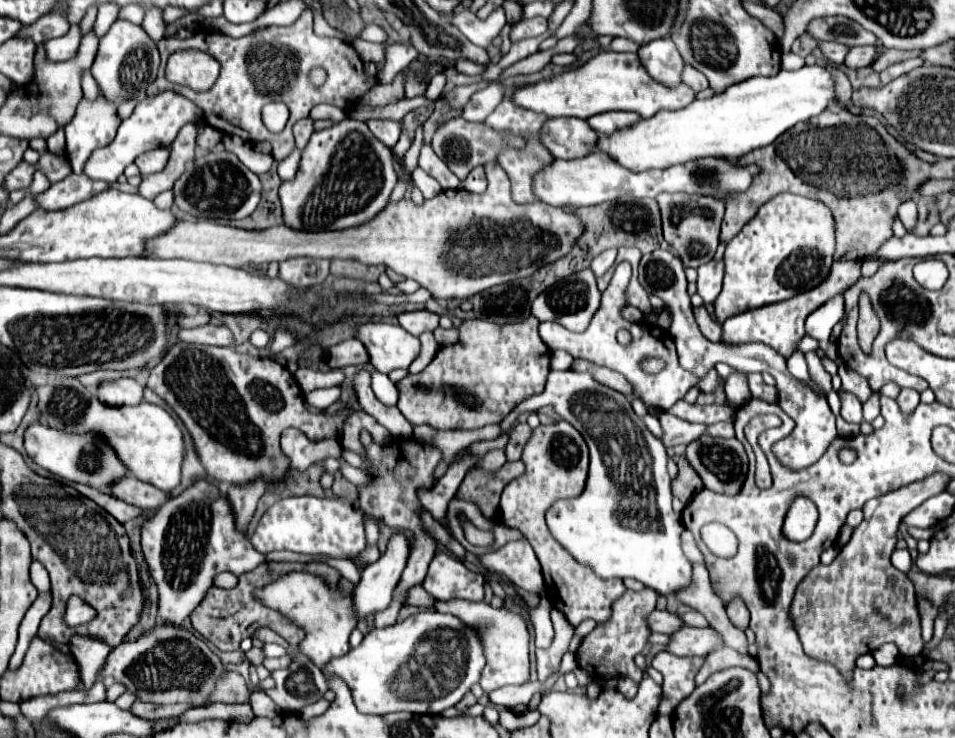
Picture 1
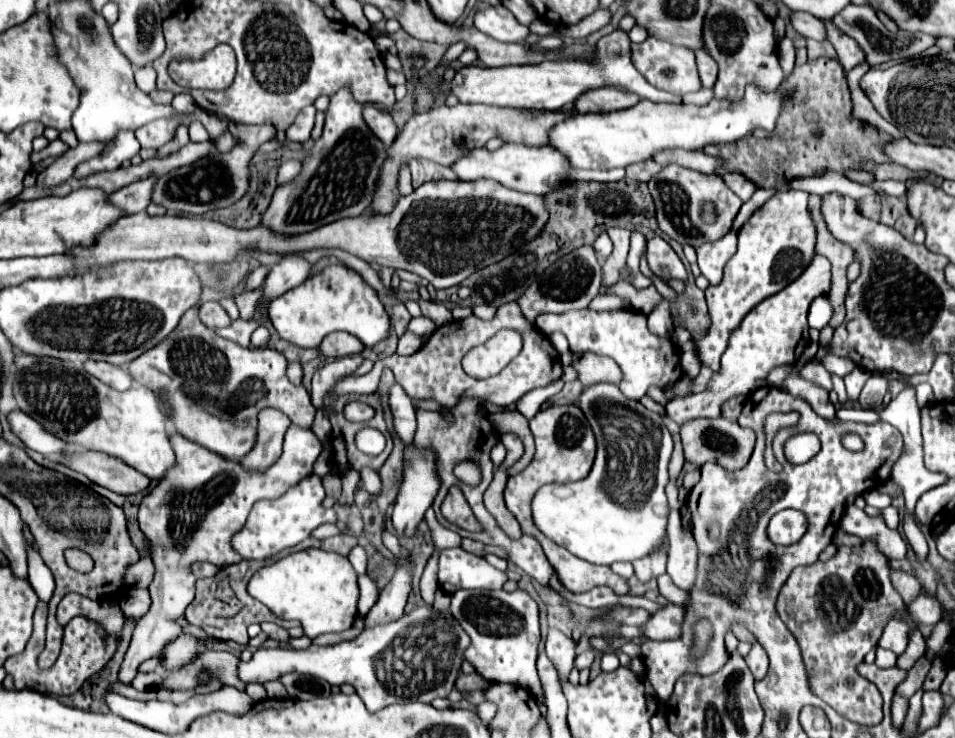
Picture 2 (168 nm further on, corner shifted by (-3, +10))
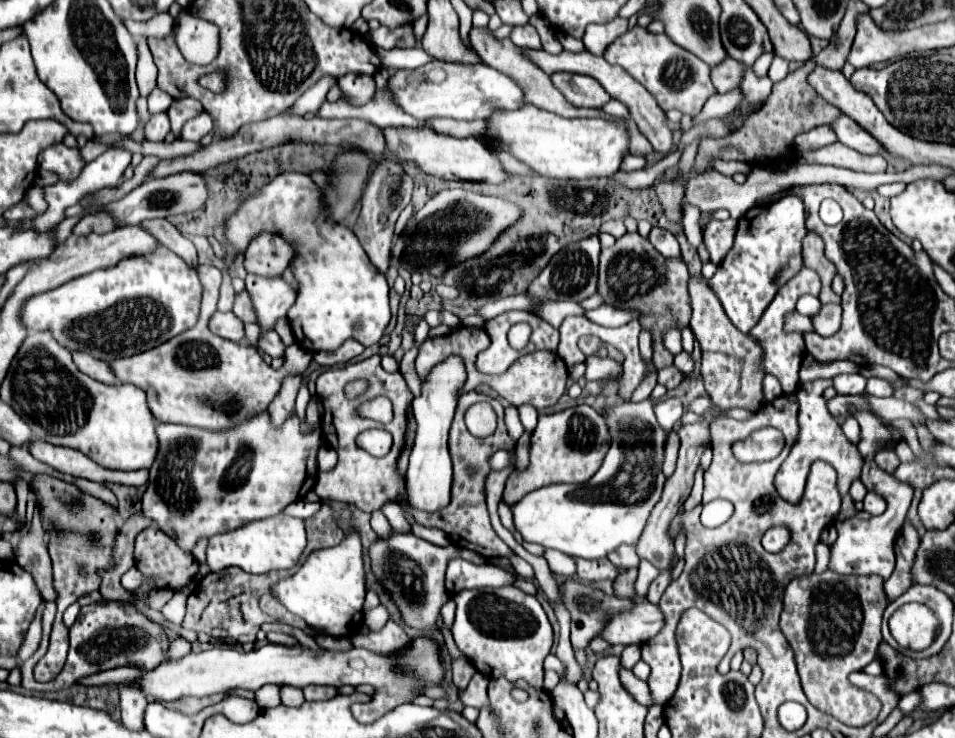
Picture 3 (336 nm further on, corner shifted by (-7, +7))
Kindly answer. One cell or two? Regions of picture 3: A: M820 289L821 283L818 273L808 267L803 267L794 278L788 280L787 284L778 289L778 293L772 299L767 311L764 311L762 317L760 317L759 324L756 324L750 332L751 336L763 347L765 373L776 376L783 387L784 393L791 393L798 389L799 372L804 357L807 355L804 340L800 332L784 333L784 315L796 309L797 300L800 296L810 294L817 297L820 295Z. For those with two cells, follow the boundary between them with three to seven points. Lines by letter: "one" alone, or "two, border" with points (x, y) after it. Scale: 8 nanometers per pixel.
A: one

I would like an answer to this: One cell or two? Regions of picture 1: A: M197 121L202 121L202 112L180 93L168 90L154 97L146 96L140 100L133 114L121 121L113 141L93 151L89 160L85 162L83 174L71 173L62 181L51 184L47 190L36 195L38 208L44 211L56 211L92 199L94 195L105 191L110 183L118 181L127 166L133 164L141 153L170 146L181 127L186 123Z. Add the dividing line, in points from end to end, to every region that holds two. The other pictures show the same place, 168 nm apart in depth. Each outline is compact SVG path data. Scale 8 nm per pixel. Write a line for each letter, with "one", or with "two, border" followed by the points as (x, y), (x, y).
A: two, border (83, 174), (93, 179), (105, 180), (109, 184)

